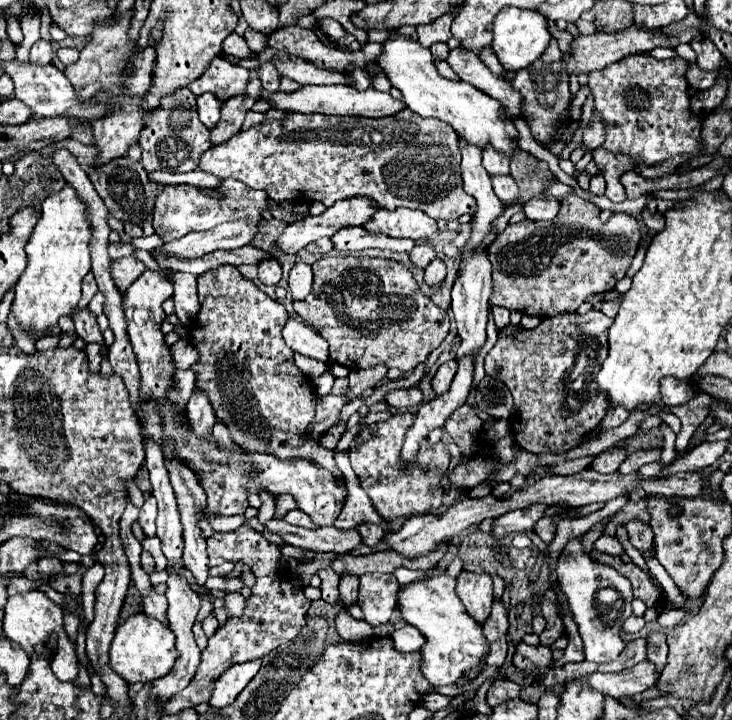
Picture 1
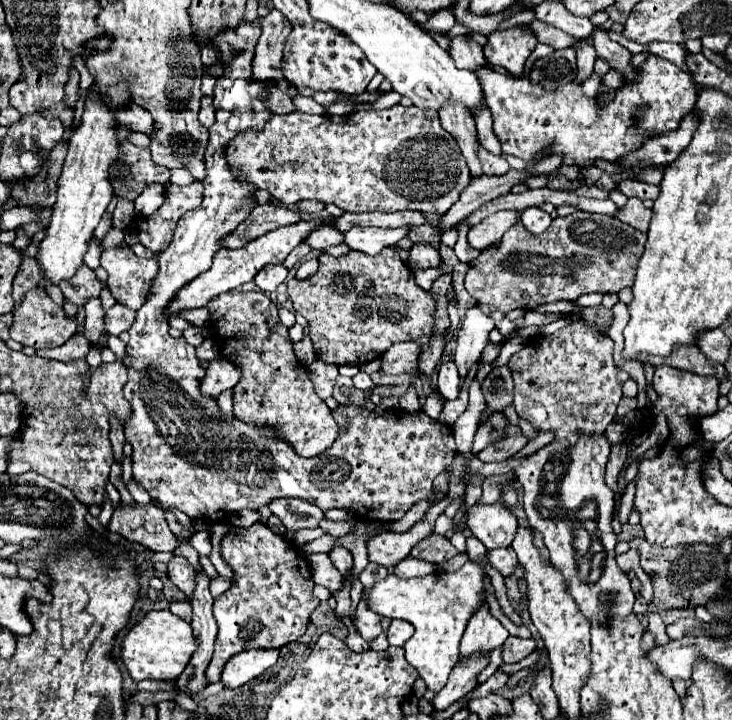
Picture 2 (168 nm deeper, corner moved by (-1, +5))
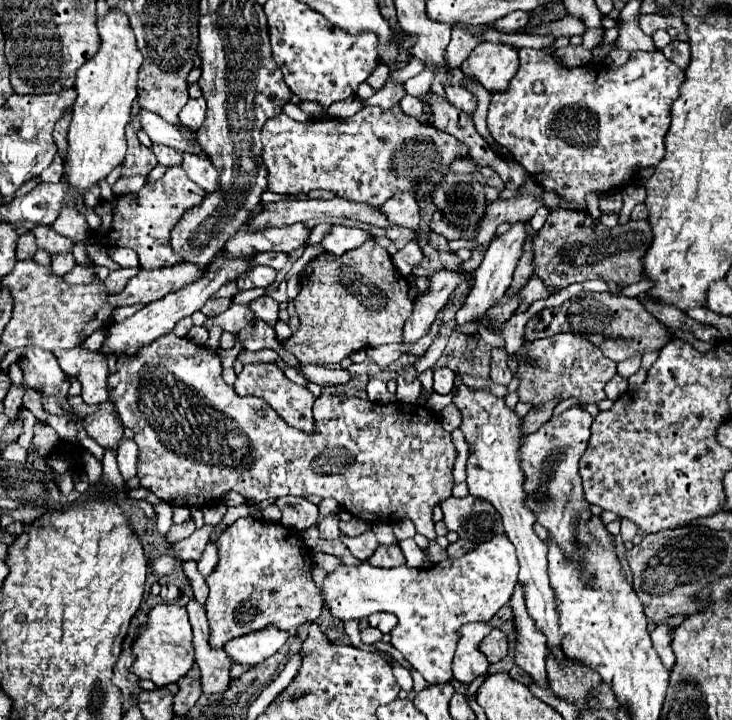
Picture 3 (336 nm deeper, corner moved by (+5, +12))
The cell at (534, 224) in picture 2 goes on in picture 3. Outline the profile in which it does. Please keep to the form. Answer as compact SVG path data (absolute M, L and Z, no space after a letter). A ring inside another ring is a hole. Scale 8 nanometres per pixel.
M516 222L516 224L512 224L512 228L506 234L498 236L490 244L490 248L484 254L484 260L482 260L480 268L476 270L474 288L470 290L470 296L466 298L464 306L456 314L456 322L458 324L468 324L468 322L472 322L476 318L482 318L484 316L484 308L488 308L488 304L492 304L492 300L496 300L496 296L502 296L504 288L510 288L512 274L514 274L514 268L518 264L518 258L522 256L522 244L524 244L524 240L528 236L528 230L532 232L528 222Z

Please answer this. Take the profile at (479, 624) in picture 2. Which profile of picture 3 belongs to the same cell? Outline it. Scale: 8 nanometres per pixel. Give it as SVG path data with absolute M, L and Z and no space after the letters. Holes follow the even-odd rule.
M466 624L462 628L460 644L454 654L454 680L462 684L470 684L488 670L488 660L480 656L476 644L480 644L480 640L490 630L492 630L490 624Z

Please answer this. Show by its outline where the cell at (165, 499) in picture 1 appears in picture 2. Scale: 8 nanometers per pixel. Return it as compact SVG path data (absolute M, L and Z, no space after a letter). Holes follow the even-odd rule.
M174 555L174 557L170 559L170 563L168 563L168 577L170 577L170 581L172 581L182 593L186 593L186 597L192 595L196 571L194 571L194 567L186 561L186 557Z

